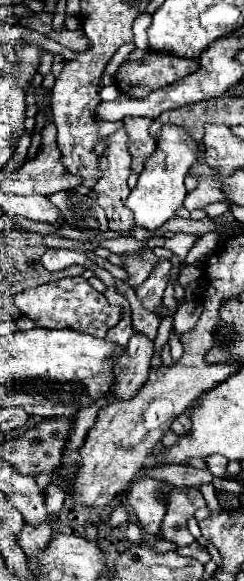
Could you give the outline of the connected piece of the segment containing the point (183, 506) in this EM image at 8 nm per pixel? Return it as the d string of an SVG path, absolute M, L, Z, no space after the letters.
M175 487L169 495L167 515L161 523L161 537L175 543L177 547L191 545L193 537L187 529L187 521L197 509L205 505L207 501L199 487Z

